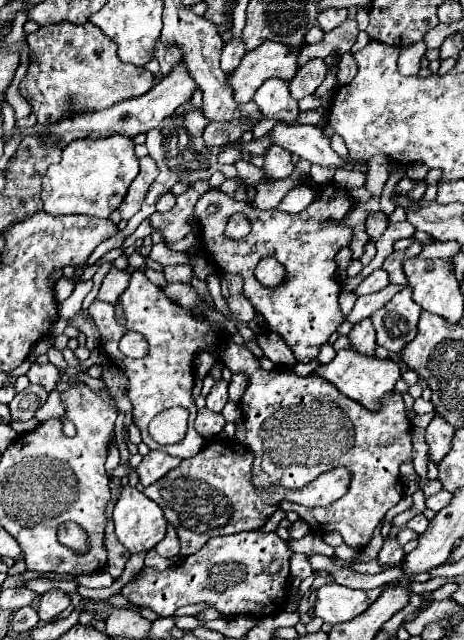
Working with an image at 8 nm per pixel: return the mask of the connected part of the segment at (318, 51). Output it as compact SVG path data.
M347 19L347 23L343 23L341 27L325 33L323 41L319 41L317 45L303 45L301 55L299 55L299 65L305 65L309 59L315 57L329 57L333 53L347 53L351 51L351 45L355 43L359 33L357 21Z

